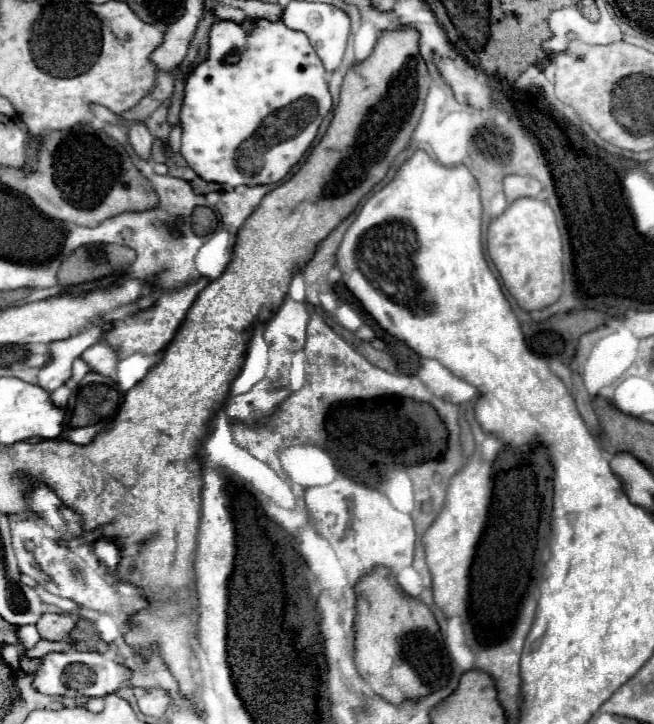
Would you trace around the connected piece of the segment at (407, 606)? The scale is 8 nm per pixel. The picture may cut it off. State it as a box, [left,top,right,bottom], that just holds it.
[356,570,450,706]

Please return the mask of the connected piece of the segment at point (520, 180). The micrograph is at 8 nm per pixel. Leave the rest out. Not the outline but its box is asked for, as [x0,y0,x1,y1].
[504,176,542,202]

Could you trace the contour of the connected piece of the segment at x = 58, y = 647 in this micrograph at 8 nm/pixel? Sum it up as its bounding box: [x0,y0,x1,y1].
[22,640,74,658]

